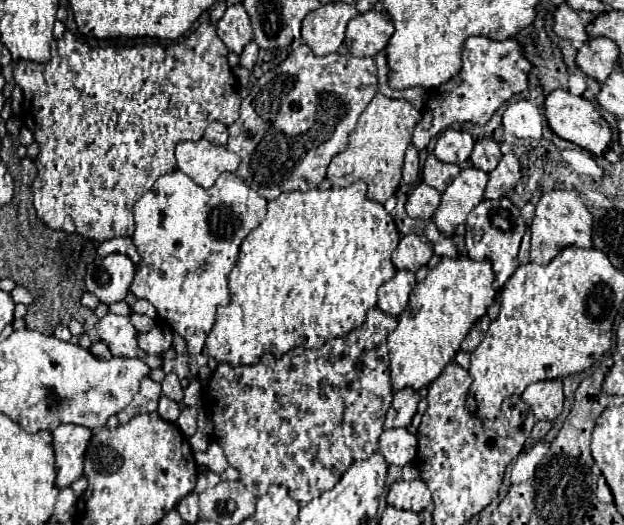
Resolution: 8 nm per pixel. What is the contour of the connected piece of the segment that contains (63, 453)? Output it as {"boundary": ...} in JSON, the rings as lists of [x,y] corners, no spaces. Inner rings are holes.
{"boundary":[[[59,425],[53,431],[57,487],[69,487],[83,475],[83,457],[91,435],[91,429],[83,429],[81,425]]]}

